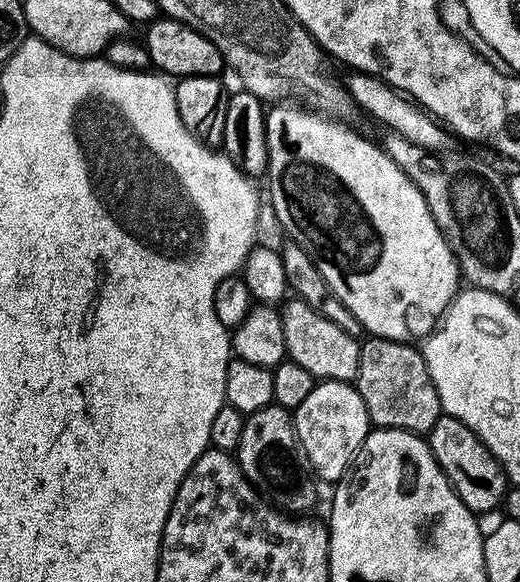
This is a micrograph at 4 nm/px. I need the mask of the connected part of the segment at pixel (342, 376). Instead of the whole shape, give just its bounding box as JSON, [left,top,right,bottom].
[280,297,360,383]

